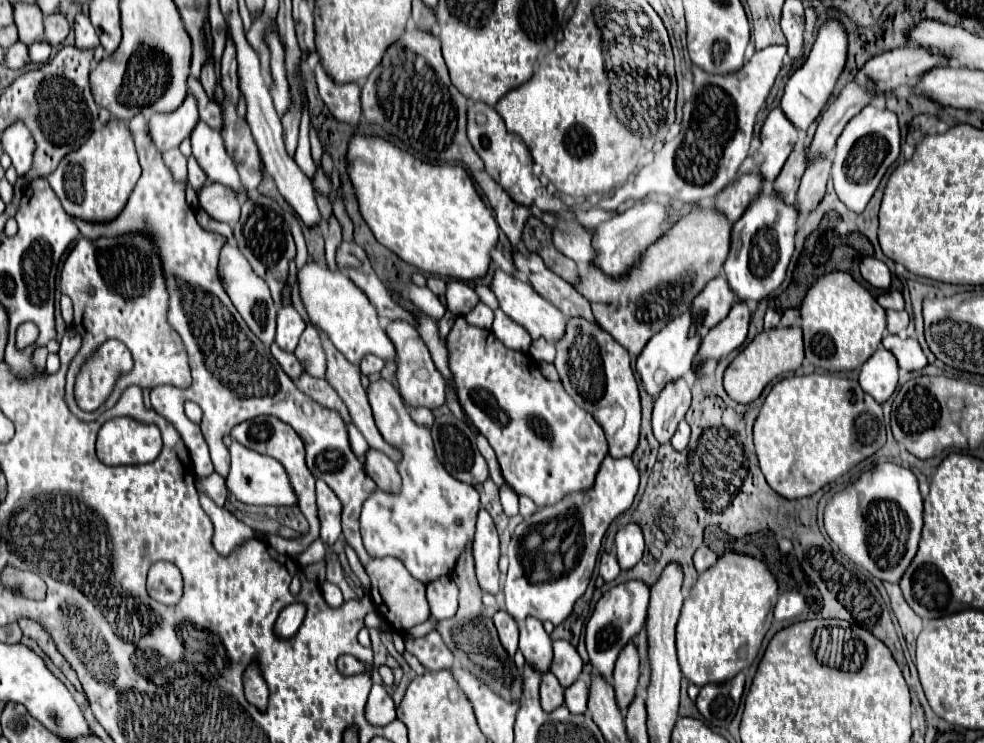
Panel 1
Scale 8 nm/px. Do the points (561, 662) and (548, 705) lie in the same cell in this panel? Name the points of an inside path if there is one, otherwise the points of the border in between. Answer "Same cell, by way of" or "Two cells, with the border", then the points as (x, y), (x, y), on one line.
Two cells, with the border (549, 671), (552, 672), (554, 676), (556, 676), (556, 678), (560, 681), (560, 684), (565, 689)

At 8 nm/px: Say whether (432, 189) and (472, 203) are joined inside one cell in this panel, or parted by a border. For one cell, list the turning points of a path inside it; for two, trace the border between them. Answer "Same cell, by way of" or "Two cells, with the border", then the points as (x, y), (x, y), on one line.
Same cell, by way of (460, 210)

